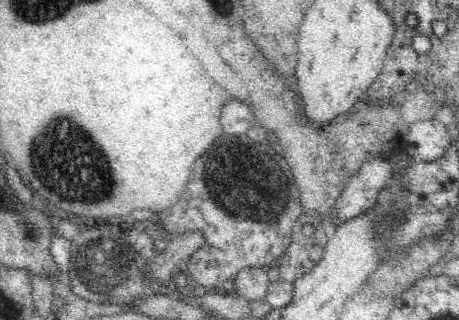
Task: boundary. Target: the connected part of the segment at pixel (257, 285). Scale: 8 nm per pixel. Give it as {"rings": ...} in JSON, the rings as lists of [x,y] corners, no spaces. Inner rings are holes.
{"rings":[[[244,268],[234,277],[236,295],[249,302],[258,301],[258,298],[267,293],[273,277],[273,272],[267,272],[263,268]]]}

